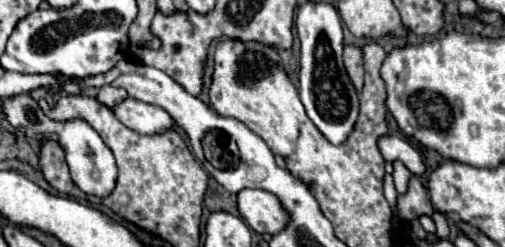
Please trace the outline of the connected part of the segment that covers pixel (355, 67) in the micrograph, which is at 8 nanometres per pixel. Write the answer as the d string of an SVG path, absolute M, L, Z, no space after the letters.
M345 46L343 62L345 62L345 70L347 70L355 90L361 92L363 90L363 58L361 58L361 48Z

